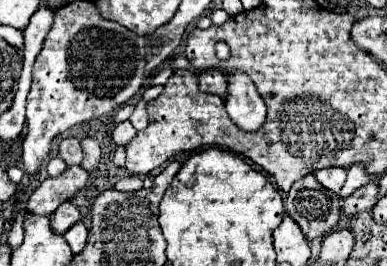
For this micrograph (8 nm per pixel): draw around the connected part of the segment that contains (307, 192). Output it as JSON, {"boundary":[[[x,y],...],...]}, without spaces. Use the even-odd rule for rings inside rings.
{"boundary":[[[313,174],[297,180],[285,198],[287,214],[299,224],[307,240],[335,230],[341,218],[341,200],[335,192],[323,188]]]}

